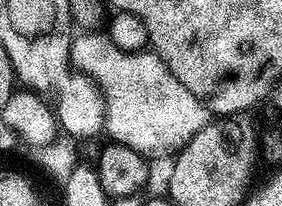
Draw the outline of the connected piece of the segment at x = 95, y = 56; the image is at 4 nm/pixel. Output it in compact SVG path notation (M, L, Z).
M82 32L73 37L69 64L90 79L101 93L105 109L105 131L115 143L134 149L154 160L171 157L205 127L210 113L196 96L172 74L156 53L122 52L102 32Z

